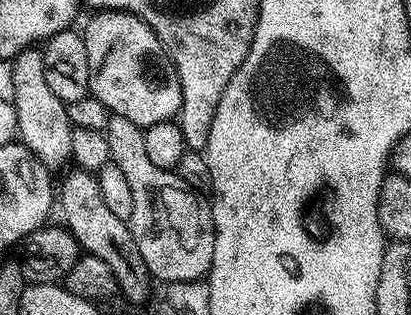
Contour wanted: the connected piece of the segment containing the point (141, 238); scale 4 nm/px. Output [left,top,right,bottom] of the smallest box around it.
[106,116,215,285]

